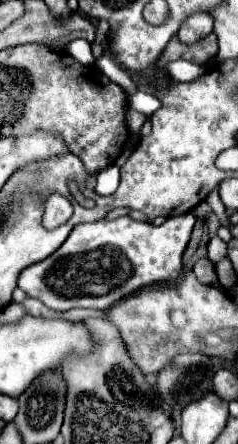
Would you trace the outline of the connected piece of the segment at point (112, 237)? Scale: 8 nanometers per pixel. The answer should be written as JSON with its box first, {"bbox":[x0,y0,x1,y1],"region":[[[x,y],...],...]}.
{"bbox":[19,212,195,310],"region":[[[191,212],[167,218],[161,226],[137,222],[129,216],[117,218],[117,220],[101,220],[91,224],[77,224],[77,228],[71,230],[65,244],[53,252],[43,262],[37,262],[29,268],[25,268],[19,276],[19,288],[27,292],[27,296],[41,300],[51,310],[71,310],[71,308],[95,308],[95,310],[107,310],[115,302],[119,302],[123,296],[133,294],[149,284],[155,282],[175,282],[181,272],[181,256],[189,242],[191,230],[195,224],[195,216]]]}

